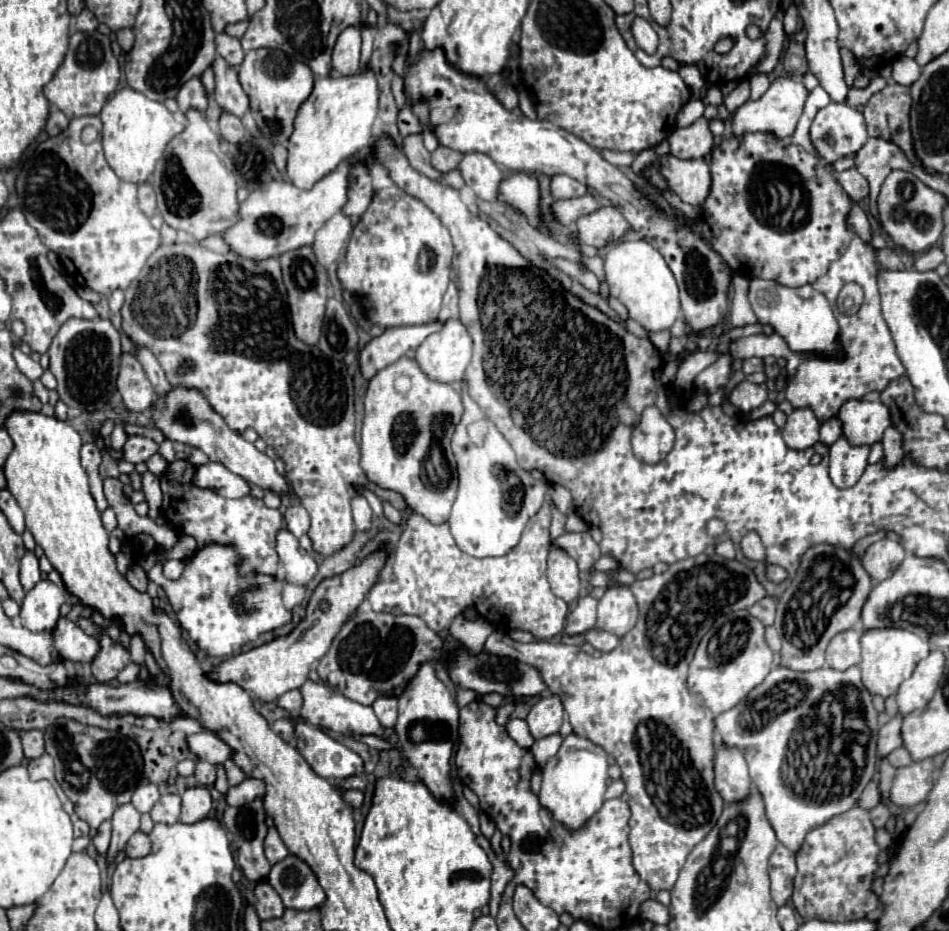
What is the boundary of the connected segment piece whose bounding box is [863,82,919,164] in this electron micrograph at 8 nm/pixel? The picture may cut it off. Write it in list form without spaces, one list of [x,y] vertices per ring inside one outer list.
[[[889,82],[881,92],[869,98],[863,116],[867,120],[869,136],[897,144],[913,164],[919,164],[913,150],[909,110],[911,110],[909,86]]]

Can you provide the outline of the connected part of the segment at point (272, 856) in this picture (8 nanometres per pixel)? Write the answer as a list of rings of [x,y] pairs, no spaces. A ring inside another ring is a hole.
[[[269,828],[267,838],[265,838],[265,856],[267,856],[267,860],[269,860],[271,864],[275,864],[275,862],[283,860],[287,854],[289,854],[289,850],[287,850],[287,846],[283,844],[283,840],[279,838],[277,830],[275,830],[275,828]]]

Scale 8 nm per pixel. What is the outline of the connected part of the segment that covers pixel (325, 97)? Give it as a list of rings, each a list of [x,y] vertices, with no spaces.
[[[369,64],[353,76],[319,76],[311,96],[299,108],[295,130],[289,138],[287,178],[297,188],[313,188],[313,184],[335,170],[341,160],[365,150],[373,140],[379,96],[381,88]]]

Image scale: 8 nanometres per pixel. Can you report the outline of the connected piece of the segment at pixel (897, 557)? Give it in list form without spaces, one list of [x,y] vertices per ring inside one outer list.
[[[883,538],[865,550],[861,562],[867,574],[871,576],[873,584],[879,584],[899,568],[903,558],[905,558],[903,546],[895,538]]]

